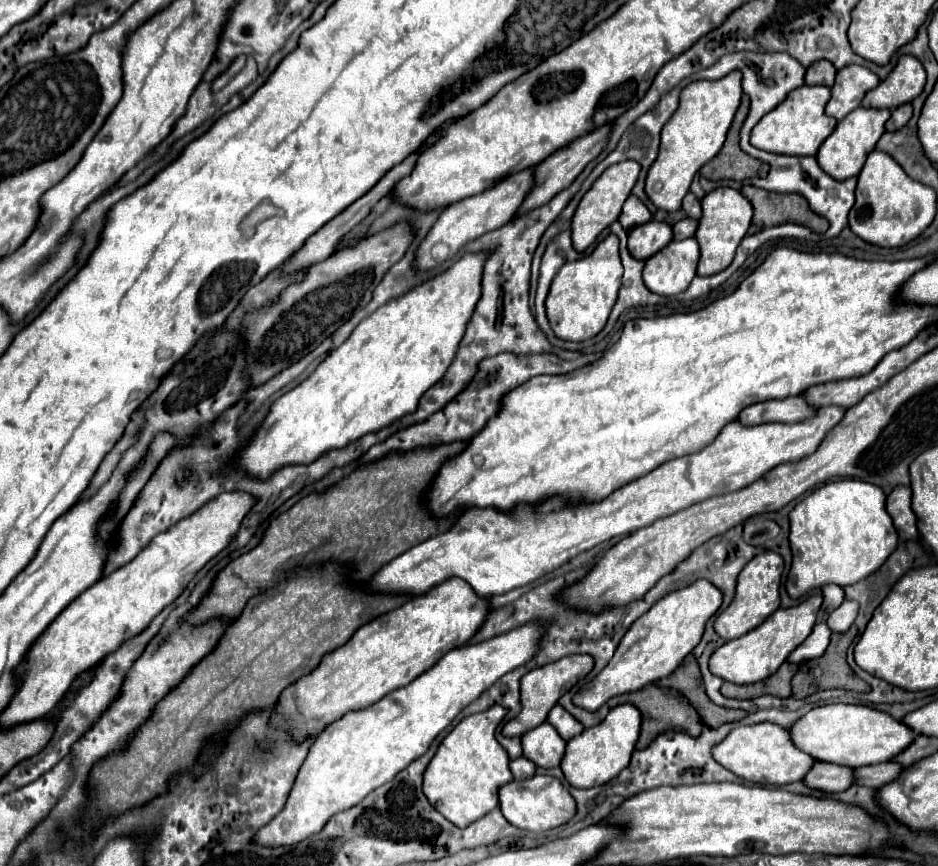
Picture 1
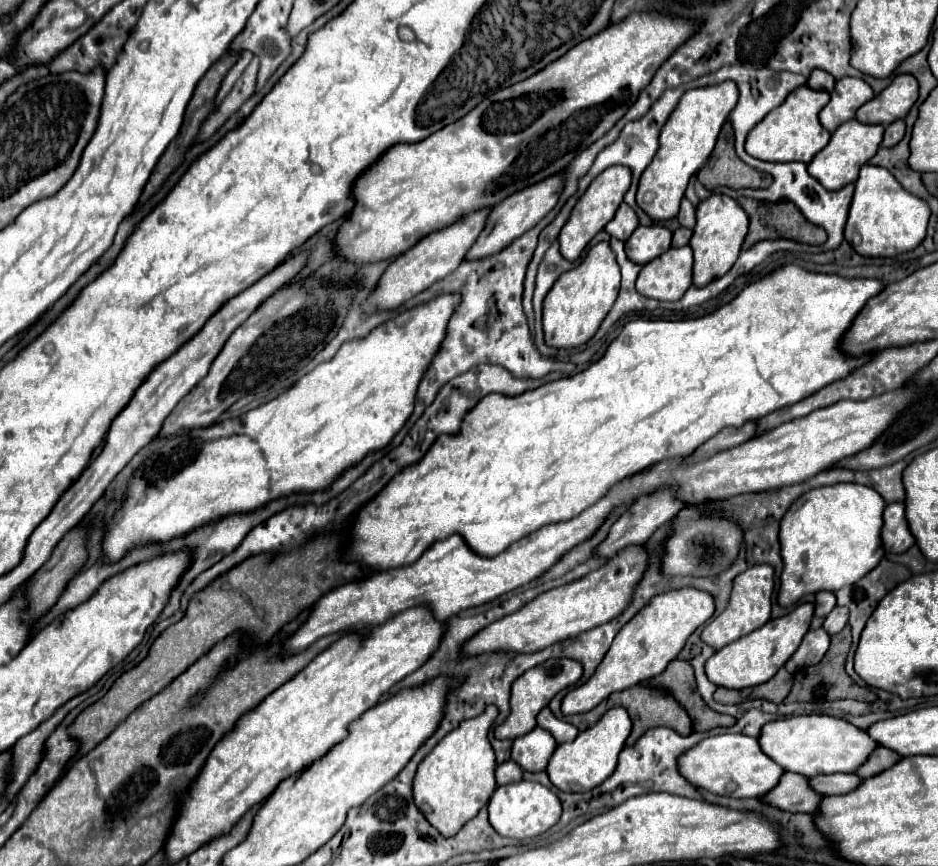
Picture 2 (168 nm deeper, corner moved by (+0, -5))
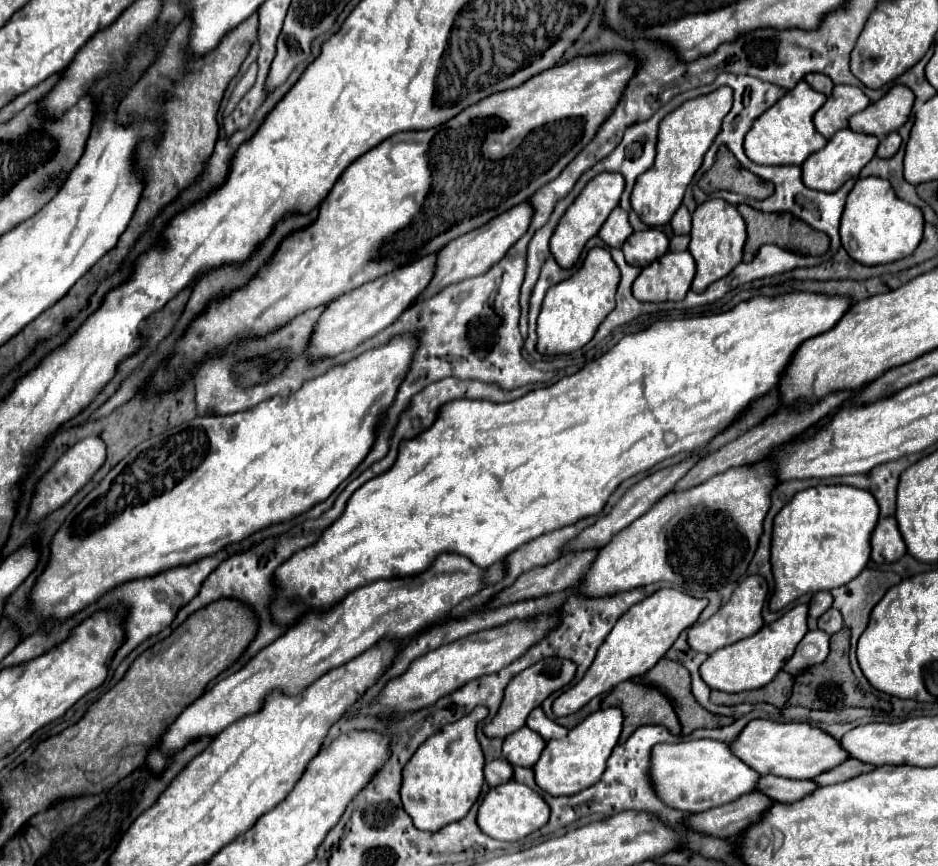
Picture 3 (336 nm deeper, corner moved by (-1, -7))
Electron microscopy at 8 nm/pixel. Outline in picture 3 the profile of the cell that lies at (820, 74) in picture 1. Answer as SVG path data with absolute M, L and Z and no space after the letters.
M809 73L809 75L805 75L805 81L815 89L815 91L819 91L819 93L823 93L823 95L831 95L831 89L833 89L833 81L827 77L827 75L823 75L823 73Z

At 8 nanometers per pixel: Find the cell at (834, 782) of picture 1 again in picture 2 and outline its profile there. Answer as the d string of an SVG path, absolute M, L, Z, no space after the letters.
M784 773L778 785L762 797L766 805L790 813L814 813L820 799L822 797L818 797L818 793L810 793L810 789L806 789L806 777L796 773Z

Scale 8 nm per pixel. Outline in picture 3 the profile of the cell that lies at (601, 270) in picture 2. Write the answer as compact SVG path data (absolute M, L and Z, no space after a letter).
M601 247L591 249L583 261L583 267L575 275L547 291L537 319L537 351L545 355L571 353L589 343L601 321L615 307L615 291L619 285L619 277L619 267L611 259L609 251Z

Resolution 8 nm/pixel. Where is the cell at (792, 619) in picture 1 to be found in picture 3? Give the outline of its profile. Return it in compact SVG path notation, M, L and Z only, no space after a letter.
M795 605L781 619L777 619L771 625L765 625L759 633L711 653L707 661L701 665L703 681L711 689L719 689L725 693L749 691L745 687L759 687L759 689L765 687L769 681L773 681L773 677L781 671L781 667L791 659L799 641L807 633L807 611L809 611L807 605Z

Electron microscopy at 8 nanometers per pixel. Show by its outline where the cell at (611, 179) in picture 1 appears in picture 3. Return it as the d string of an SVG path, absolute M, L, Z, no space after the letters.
M599 173L595 179L591 179L587 183L587 187L583 189L583 193L575 199L575 203L565 211L565 215L561 217L553 237L551 237L551 253L555 257L555 261L561 267L573 267L575 261L579 259L585 243L597 235L597 231L601 229L601 225L605 223L605 219L609 217L609 213L619 205L619 197L625 189L625 179L619 173Z

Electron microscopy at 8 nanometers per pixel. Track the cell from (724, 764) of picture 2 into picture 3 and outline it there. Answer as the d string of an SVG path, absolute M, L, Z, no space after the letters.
M695 739L677 745L661 743L651 751L651 779L657 795L675 809L701 813L753 793L761 775L733 755L731 745L717 739Z

